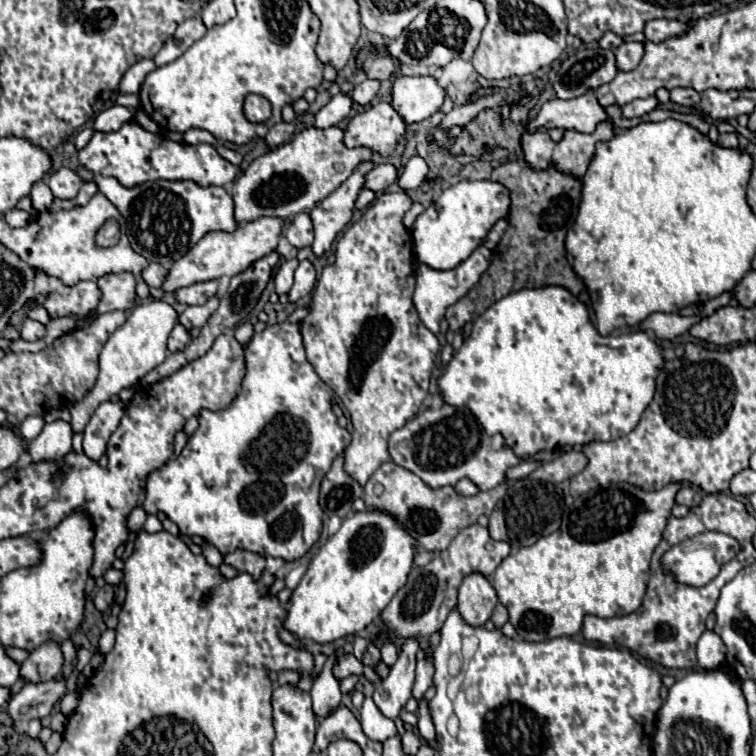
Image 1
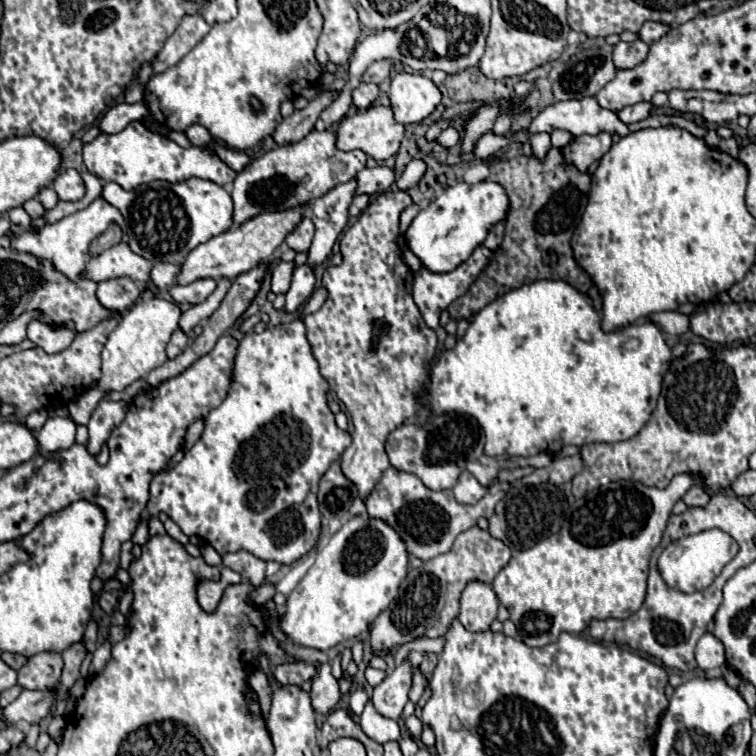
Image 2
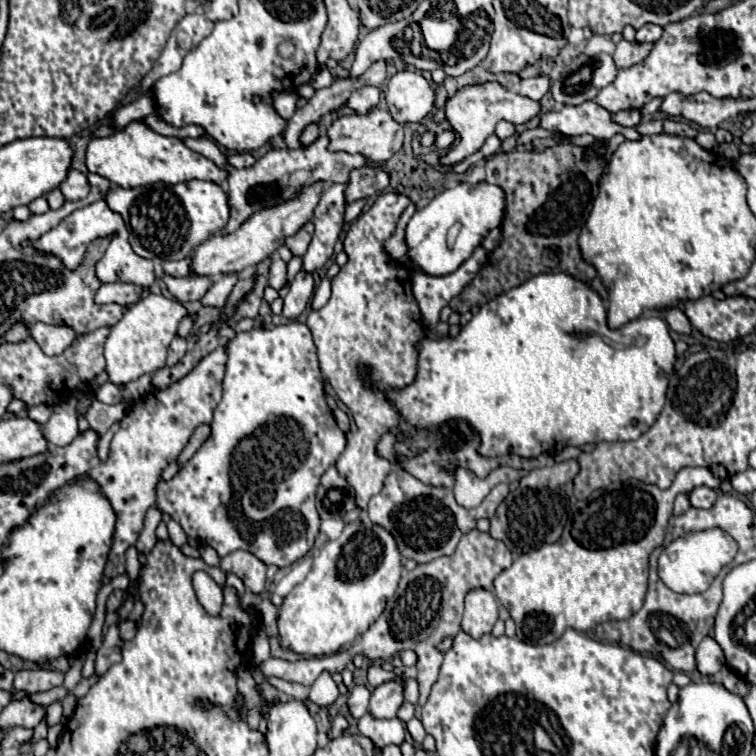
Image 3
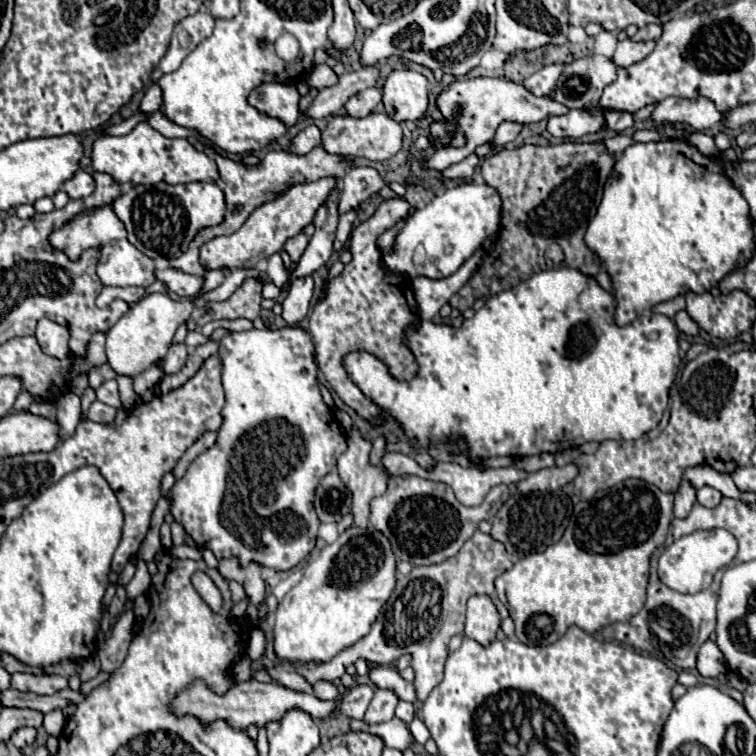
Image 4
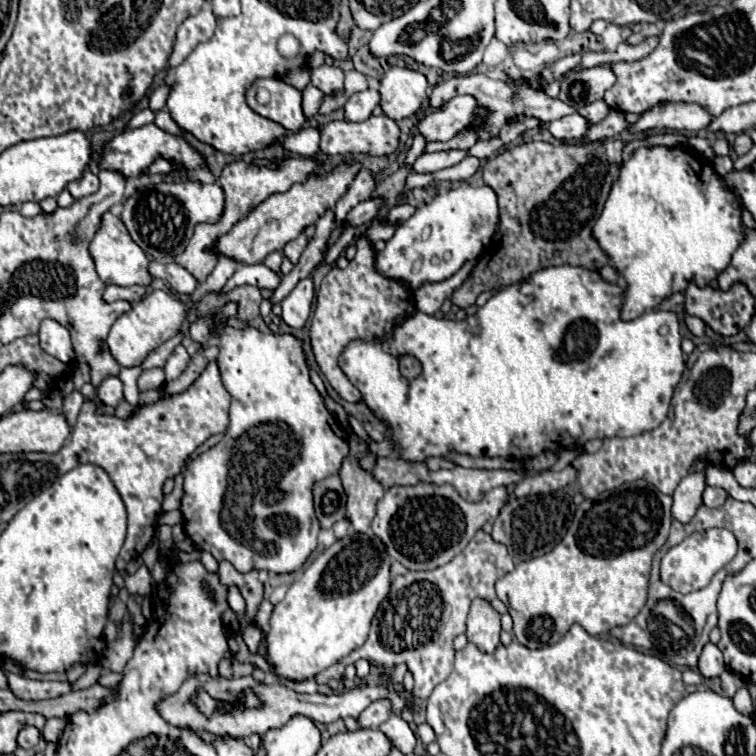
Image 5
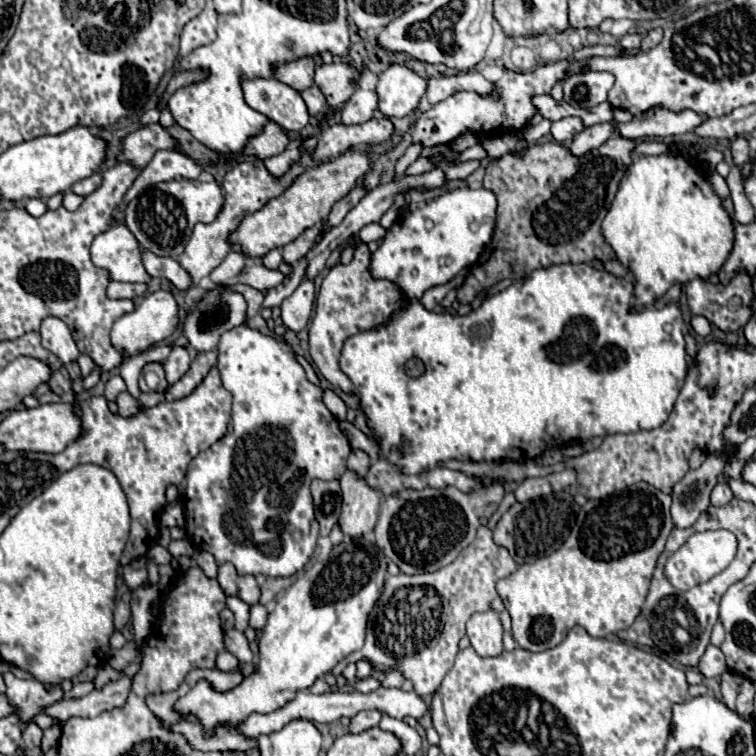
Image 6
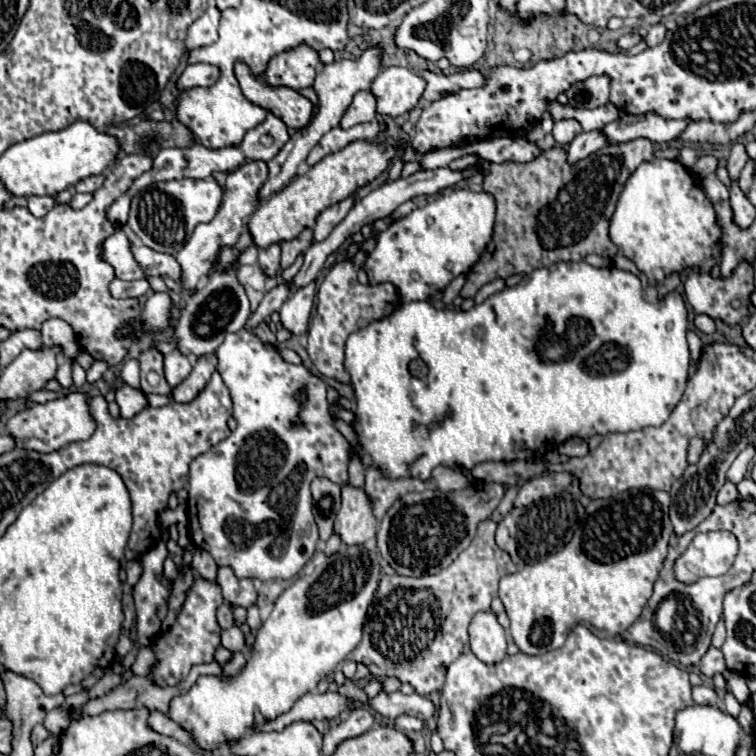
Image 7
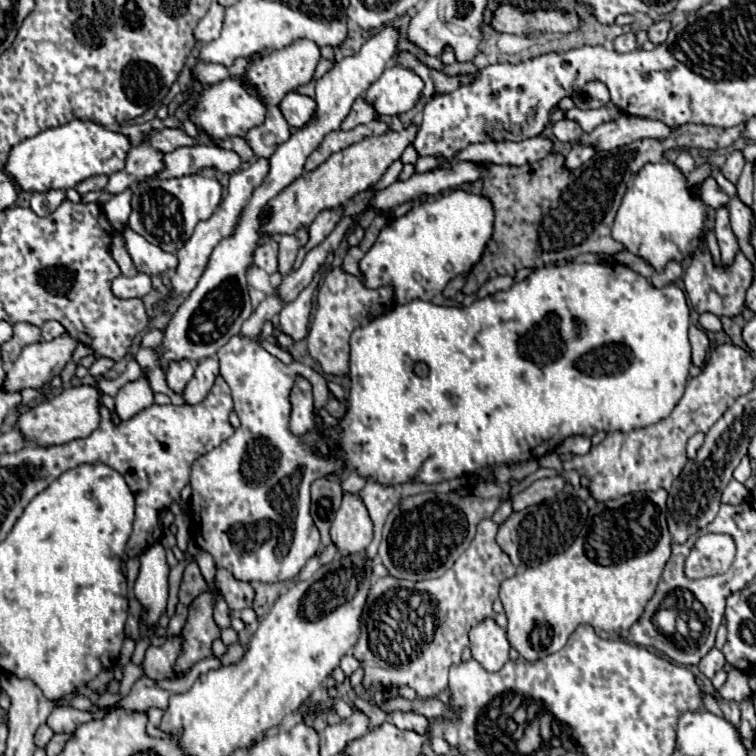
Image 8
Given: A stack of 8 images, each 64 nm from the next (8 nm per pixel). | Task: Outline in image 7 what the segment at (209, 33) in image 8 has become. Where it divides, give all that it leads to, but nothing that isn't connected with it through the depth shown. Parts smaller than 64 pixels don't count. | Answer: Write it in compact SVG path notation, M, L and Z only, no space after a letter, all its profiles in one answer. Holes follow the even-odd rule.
M212 2L208 6L208 10L188 28L188 38L186 38L186 46L188 50L192 48L200 48L200 46L208 46L212 42L218 40L218 24L220 24L220 10L216 8L216 4Z

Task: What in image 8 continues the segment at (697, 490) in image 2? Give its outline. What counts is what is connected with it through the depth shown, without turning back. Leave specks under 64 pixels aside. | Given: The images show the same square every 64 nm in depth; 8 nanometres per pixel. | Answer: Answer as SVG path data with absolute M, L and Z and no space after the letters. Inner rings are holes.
M732 480L728 484L728 488L724 490L724 494L722 494L722 502L724 504L742 504L746 498L748 498L746 486L740 484L740 482L736 482L736 480Z

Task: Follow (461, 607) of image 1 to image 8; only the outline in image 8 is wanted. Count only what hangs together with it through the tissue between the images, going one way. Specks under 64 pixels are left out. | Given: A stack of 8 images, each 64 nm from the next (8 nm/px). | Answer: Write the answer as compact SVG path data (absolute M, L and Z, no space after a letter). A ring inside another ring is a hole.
M492 618L482 620L470 630L470 650L472 658L488 672L500 672L500 668L510 660L506 630L500 628Z

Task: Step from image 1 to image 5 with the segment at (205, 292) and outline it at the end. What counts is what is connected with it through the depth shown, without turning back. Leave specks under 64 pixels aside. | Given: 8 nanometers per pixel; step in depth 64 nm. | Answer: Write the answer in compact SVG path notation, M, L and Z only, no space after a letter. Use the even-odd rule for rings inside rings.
M152 260L150 266L148 266L148 272L150 272L154 278L166 280L166 282L170 284L170 288L174 288L174 290L180 292L180 294L192 294L194 288L196 288L196 284L198 284L196 278L194 278L188 270L180 268L180 264L176 264L176 262L162 264L162 262Z

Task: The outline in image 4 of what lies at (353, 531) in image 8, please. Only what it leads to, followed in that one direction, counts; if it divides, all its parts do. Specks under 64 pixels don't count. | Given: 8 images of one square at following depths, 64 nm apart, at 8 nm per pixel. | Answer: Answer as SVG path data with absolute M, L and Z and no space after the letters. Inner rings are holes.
M350 438L348 450L338 458L338 474L352 492L352 516L358 528L368 526L370 502L386 492L386 474L380 466L370 466L372 444L366 438Z

